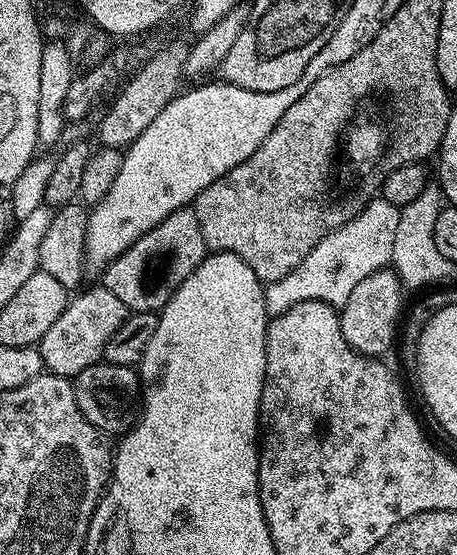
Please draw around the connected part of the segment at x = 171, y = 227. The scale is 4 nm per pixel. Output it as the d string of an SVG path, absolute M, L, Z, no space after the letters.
M193 207L178 208L164 222L148 230L128 250L107 264L104 286L124 302L131 313L158 312L172 298L172 294L202 264L208 255L204 234Z

